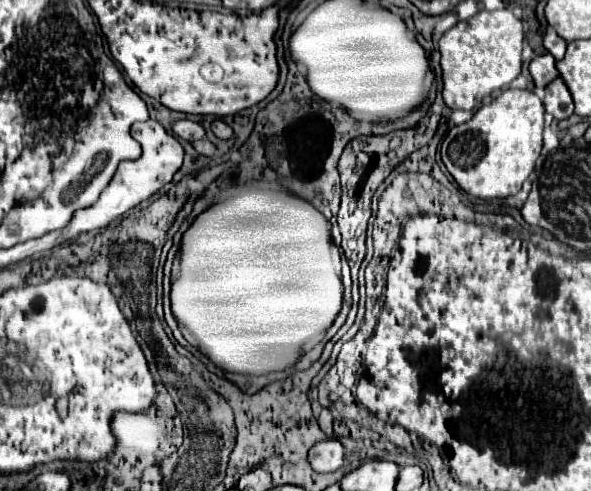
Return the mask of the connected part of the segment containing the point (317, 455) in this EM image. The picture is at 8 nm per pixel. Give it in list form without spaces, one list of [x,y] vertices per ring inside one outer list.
[[[336,438],[320,440],[310,448],[308,462],[320,474],[336,472],[344,462],[344,446]]]

